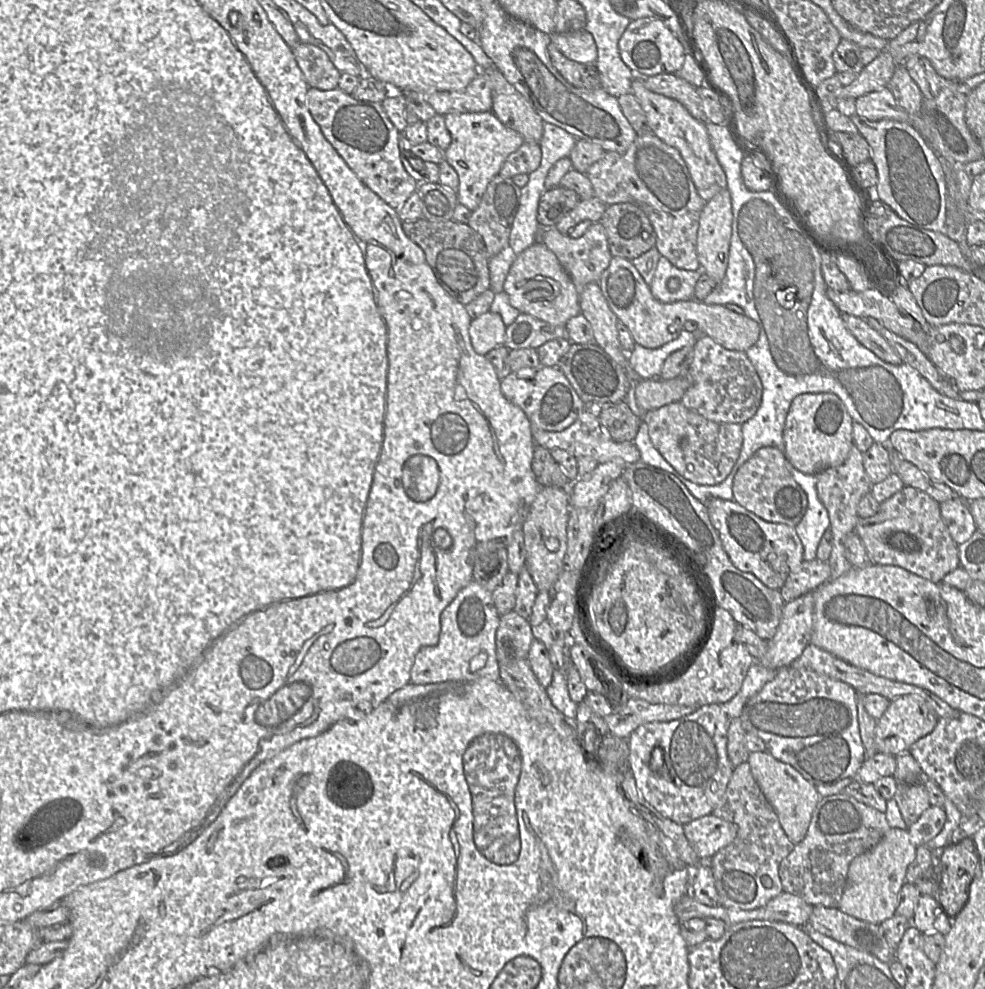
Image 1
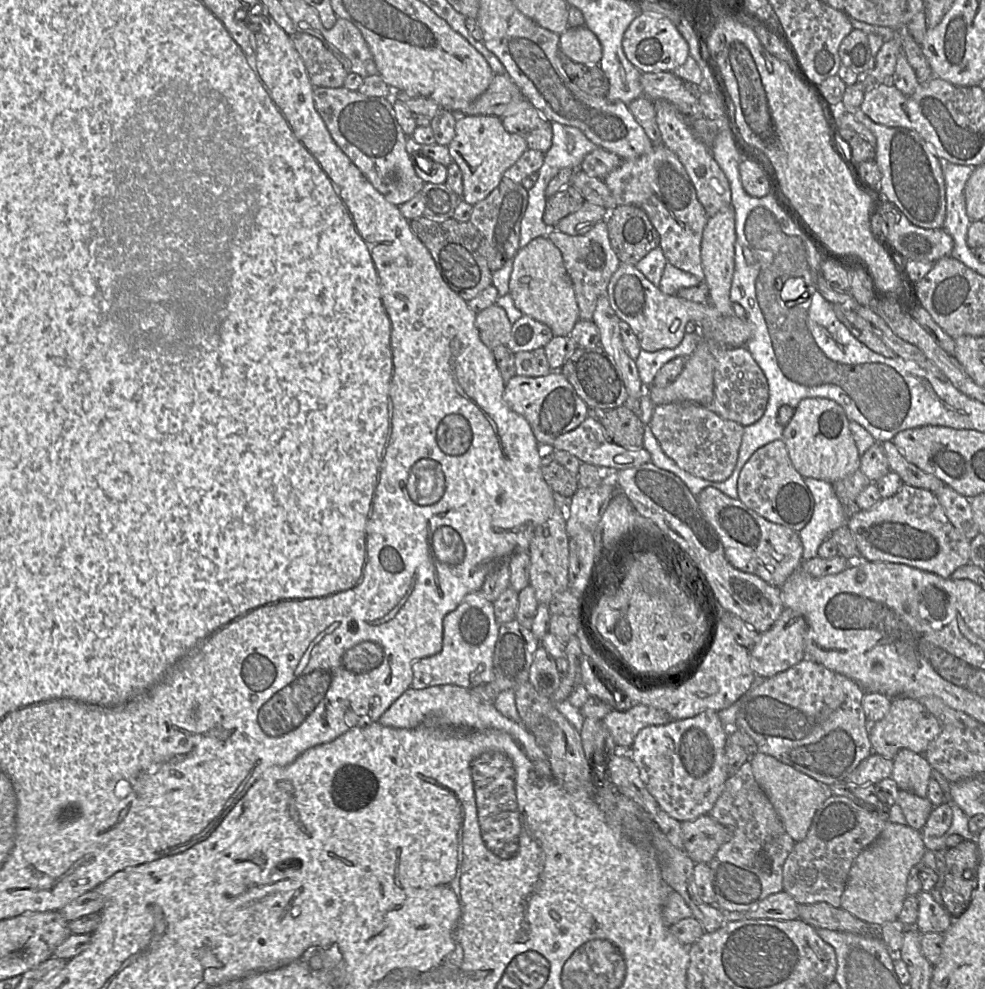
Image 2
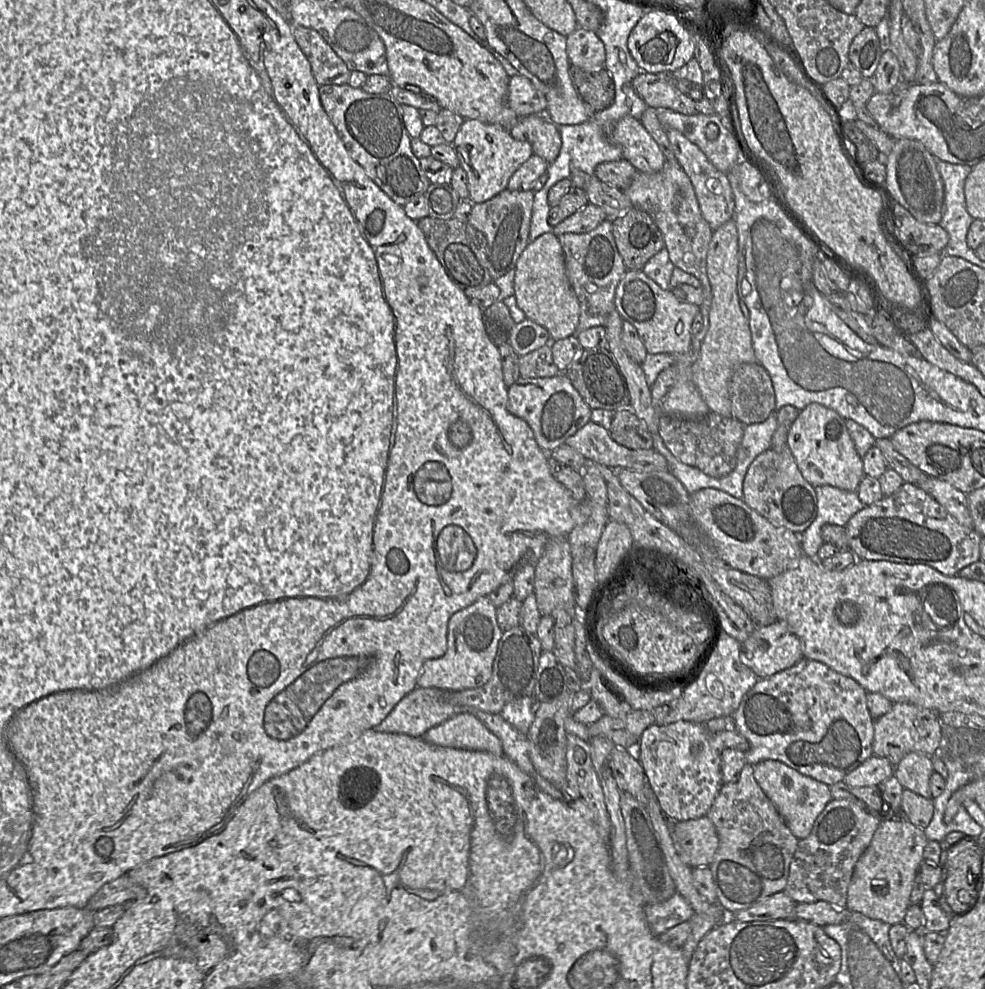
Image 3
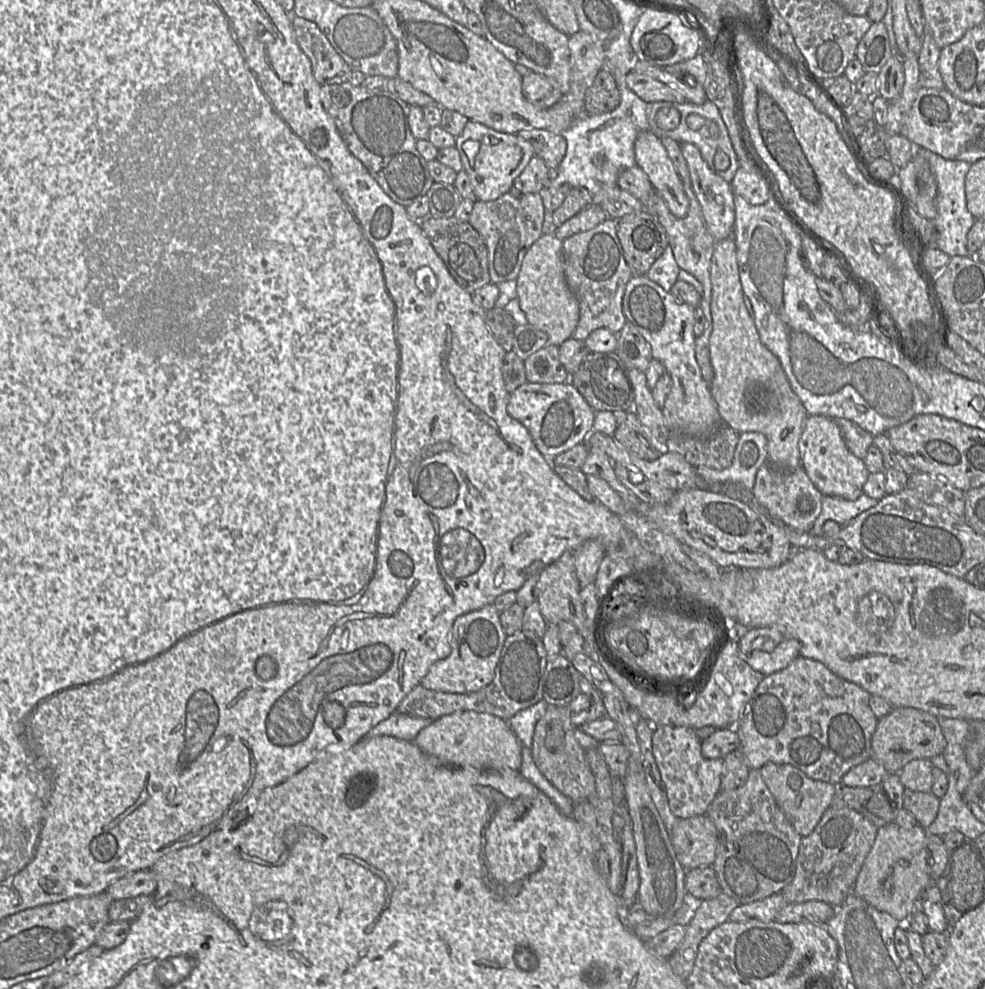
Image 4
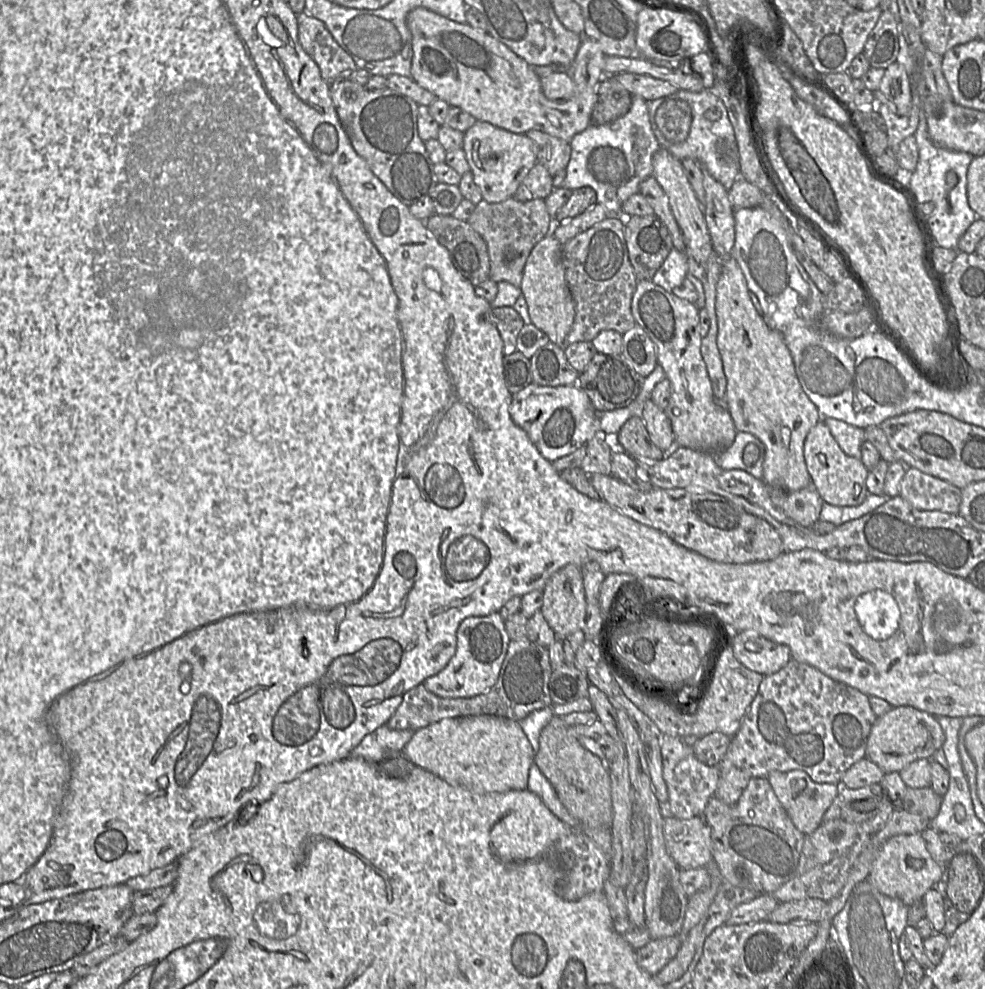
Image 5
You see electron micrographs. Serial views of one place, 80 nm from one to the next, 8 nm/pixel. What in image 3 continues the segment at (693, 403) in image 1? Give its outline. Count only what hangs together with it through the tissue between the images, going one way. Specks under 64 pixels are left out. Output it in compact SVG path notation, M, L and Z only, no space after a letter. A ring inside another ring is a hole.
M758 362L736 368L728 383L728 393L732 418L744 426L761 423L777 411L771 378Z

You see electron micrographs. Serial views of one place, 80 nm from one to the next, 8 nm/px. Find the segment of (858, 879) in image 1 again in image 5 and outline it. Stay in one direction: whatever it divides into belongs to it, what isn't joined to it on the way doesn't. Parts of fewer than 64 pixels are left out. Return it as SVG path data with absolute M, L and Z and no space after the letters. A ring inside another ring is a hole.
M921 834L897 835L881 847L867 879L880 893L899 899L910 907L945 879L946 867L933 860Z

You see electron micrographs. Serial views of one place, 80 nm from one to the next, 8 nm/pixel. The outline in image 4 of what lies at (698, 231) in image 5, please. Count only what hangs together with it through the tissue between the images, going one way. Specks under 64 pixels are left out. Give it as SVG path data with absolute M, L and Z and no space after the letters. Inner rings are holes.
M650 130L640 132L634 143L634 153L636 164L647 174L670 212L677 218L684 218L688 213L689 200L683 181L661 140Z

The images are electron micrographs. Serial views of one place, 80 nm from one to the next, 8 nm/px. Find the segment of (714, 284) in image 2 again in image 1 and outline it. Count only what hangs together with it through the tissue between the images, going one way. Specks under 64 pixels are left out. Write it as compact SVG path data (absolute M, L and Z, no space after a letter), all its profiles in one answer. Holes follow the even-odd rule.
M728 189L706 202L699 219L697 257L700 269L719 285L727 270L732 235L732 204Z

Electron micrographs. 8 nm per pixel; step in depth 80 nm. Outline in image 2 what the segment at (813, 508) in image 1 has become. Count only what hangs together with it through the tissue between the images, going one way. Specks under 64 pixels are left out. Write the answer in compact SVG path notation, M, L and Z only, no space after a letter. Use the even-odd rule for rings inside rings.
M804 478L814 500L809 522L798 532L803 546L803 560L817 555L822 542L837 528L846 525L848 511L841 504L832 483L815 478Z

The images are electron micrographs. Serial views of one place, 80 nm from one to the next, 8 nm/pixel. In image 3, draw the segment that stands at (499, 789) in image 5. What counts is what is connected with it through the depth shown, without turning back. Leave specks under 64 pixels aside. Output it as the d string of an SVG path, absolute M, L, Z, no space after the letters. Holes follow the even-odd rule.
M468 712L456 714L428 729L420 738L435 746L504 755L499 738Z

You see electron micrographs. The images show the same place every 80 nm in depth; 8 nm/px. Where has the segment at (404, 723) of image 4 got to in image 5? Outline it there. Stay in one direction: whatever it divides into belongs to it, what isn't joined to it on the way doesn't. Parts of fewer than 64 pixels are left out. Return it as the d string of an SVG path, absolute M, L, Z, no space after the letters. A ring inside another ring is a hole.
M384 724L367 734L349 756L378 763L387 757L401 753L414 732L390 729Z

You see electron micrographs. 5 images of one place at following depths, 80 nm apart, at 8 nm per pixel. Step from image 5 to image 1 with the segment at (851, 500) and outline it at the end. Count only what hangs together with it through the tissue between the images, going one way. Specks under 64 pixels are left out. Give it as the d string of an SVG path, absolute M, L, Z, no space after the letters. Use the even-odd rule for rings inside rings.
M833 393L796 396L789 407L783 431L787 460L795 469L808 475L817 475L827 468L841 465L854 444L853 422L844 403Z

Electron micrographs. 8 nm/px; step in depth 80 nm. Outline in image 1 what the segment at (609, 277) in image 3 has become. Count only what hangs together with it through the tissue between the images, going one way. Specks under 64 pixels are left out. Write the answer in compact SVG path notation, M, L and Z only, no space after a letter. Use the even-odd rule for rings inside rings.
M600 222L591 224L583 235L578 238L563 235L553 226L544 227L541 232L541 241L555 254L566 273L570 276L578 294L587 284L598 283L613 257L608 247L605 229Z

